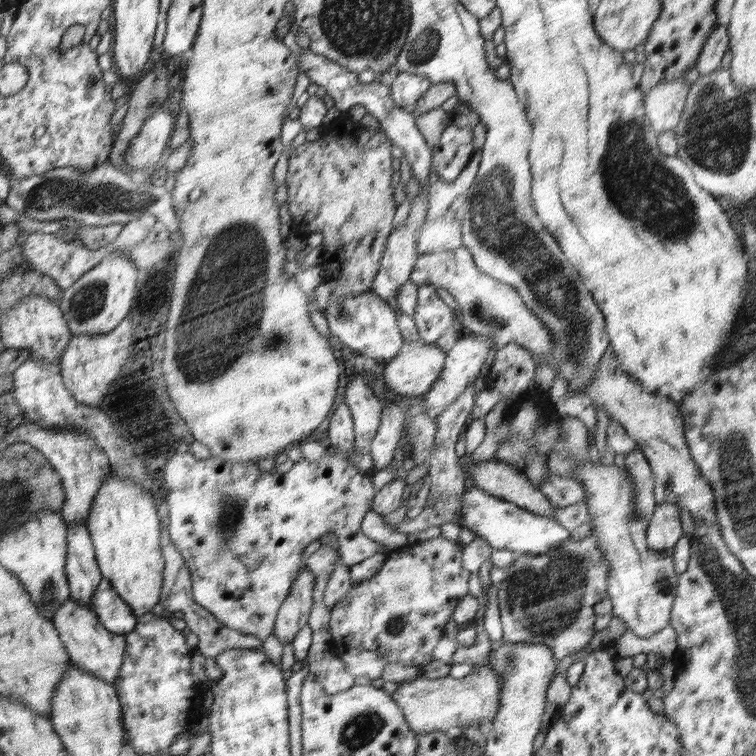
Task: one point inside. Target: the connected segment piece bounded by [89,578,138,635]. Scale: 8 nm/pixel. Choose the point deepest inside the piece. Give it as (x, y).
(117, 616)

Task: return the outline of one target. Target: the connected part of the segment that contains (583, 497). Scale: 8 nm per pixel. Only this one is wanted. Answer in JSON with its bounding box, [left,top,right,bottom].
[540,470,587,509]

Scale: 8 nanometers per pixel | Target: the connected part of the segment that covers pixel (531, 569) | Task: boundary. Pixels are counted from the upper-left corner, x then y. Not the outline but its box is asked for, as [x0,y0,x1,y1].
[498,535,610,661]

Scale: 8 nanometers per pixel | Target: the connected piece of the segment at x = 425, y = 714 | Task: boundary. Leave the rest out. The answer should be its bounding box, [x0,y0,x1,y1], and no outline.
[390,654,502,734]

